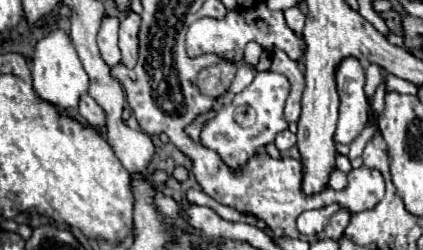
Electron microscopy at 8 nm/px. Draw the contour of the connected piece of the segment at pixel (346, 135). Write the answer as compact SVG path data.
M356 58L342 60L336 80L340 92L340 118L334 140L340 144L350 144L368 122L368 98L364 96L364 68Z

